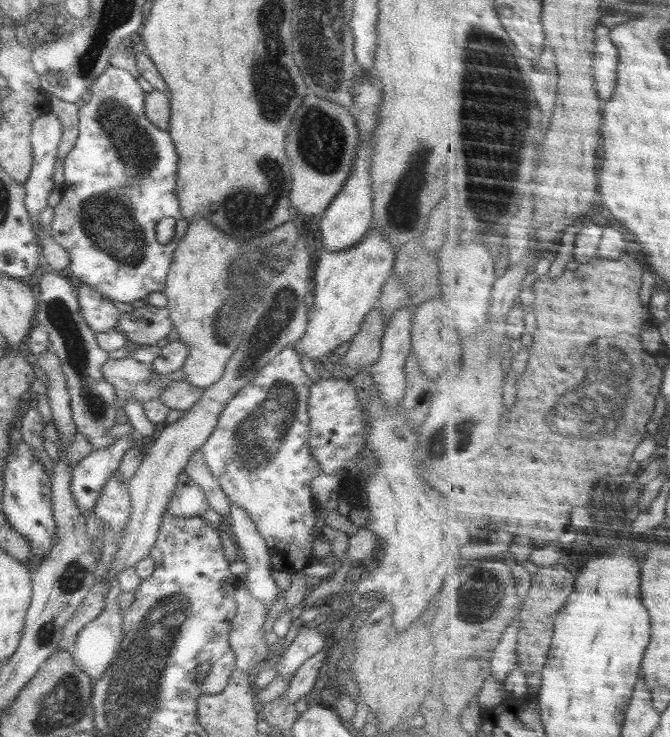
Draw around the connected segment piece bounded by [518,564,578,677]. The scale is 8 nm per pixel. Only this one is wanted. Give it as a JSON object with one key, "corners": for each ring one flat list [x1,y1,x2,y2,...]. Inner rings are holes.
{"corners":[[564,564,552,568,540,568,533,574,532,587,524,602,521,612,522,624,519,636,519,661,526,677,531,674,542,674,549,662,549,654,553,647,557,616,568,604,570,595,575,591,578,575,574,575]]}

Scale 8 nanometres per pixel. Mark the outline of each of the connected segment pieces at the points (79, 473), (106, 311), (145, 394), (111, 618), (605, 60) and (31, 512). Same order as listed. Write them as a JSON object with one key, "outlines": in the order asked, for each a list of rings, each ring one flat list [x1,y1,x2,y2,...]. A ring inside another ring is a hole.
{"outlines":[[[138,436,115,438,113,444,105,448,97,448,84,457,72,468,70,485,76,506,83,519,94,512,101,488,105,482,118,471,122,457,128,448,140,444],[135,438,135,441,134,439]],[[75,282,75,291,82,317,94,333,109,332,118,325,122,312,108,297,82,282]],[[131,356,121,359,109,358,102,365,101,371,119,396,116,400,118,409,123,408,129,398,141,404,158,399,162,389,168,386,171,380,185,378,182,370,169,375,158,374,150,364,136,361]],[[118,579,109,580,109,591,105,594,104,610,91,623,84,625,78,632,75,643,70,648,70,656,75,666,86,672,92,681,98,681,106,671,112,668,114,659,119,653,120,643,124,638,123,611,119,607,117,598,121,593]],[[610,36,598,40,596,48,596,82,600,84,600,98,608,104,614,96,618,84,618,66,620,66,620,50,612,42]],[[24,442,14,444,5,458,4,486,2,493,2,508,6,520,13,530,21,532,29,544,36,558,43,558,49,554,55,540,56,523,52,514,51,477,44,472,44,466,35,457,33,450]]]}

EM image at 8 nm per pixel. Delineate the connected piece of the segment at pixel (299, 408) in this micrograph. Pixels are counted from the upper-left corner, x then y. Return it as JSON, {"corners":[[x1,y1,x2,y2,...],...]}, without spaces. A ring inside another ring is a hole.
{"corners":[[293,345,285,346,278,355,276,355,264,368,257,372,257,375,248,383,245,384,227,403,224,410,220,413,217,425,210,433,207,441,201,446,200,451,204,457,204,462,208,466,210,473,214,475,219,482,219,487,226,493,230,503,237,504,245,513,250,515,254,521,257,531,262,535,268,547,271,560,272,570,280,570,280,572,296,572,303,570,308,566,312,559,312,544,316,539,312,535,312,530,316,526,316,515,314,515,313,504,316,501,313,499,313,494,310,492,310,481,316,476,320,476,320,463,310,454,307,438,309,437,309,414,308,414,308,395,310,385,313,383,312,379,308,377,306,372,302,369,300,363,299,352]]}

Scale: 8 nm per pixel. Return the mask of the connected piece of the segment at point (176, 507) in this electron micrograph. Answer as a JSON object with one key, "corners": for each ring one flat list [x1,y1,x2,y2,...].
{"corners":[[180,474,168,512,175,517,200,517,208,508,202,488,188,475]]}

